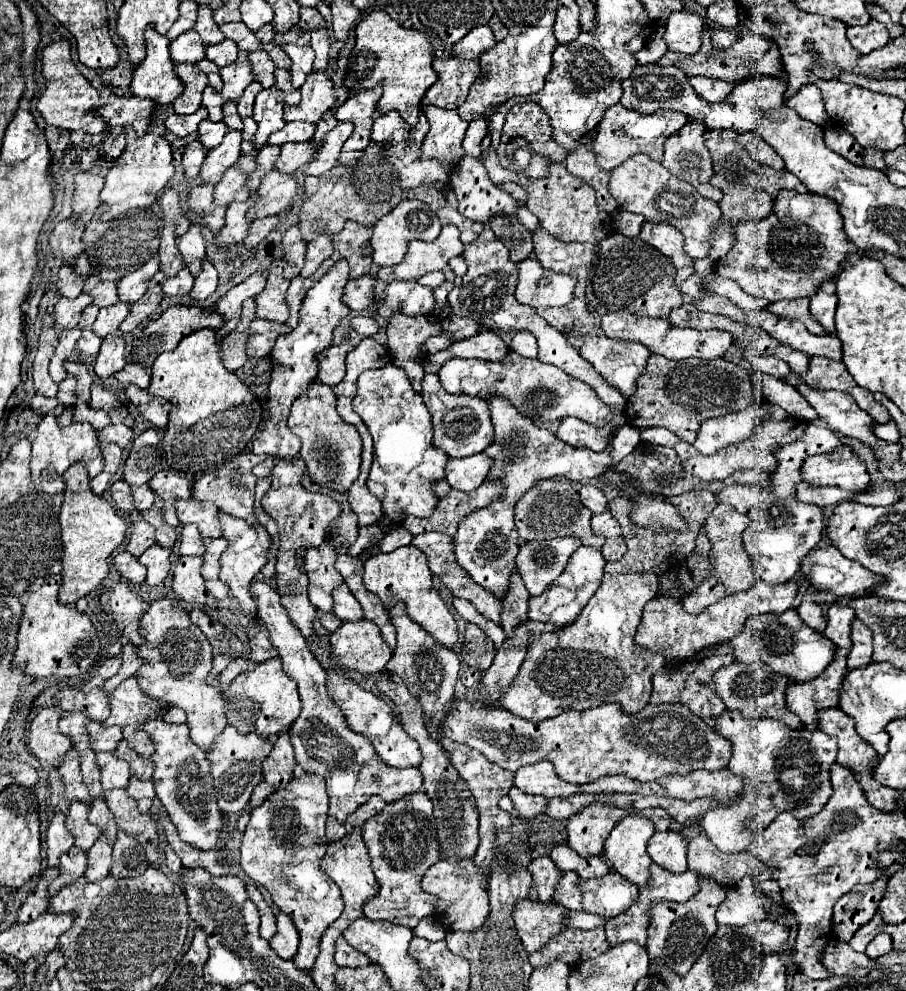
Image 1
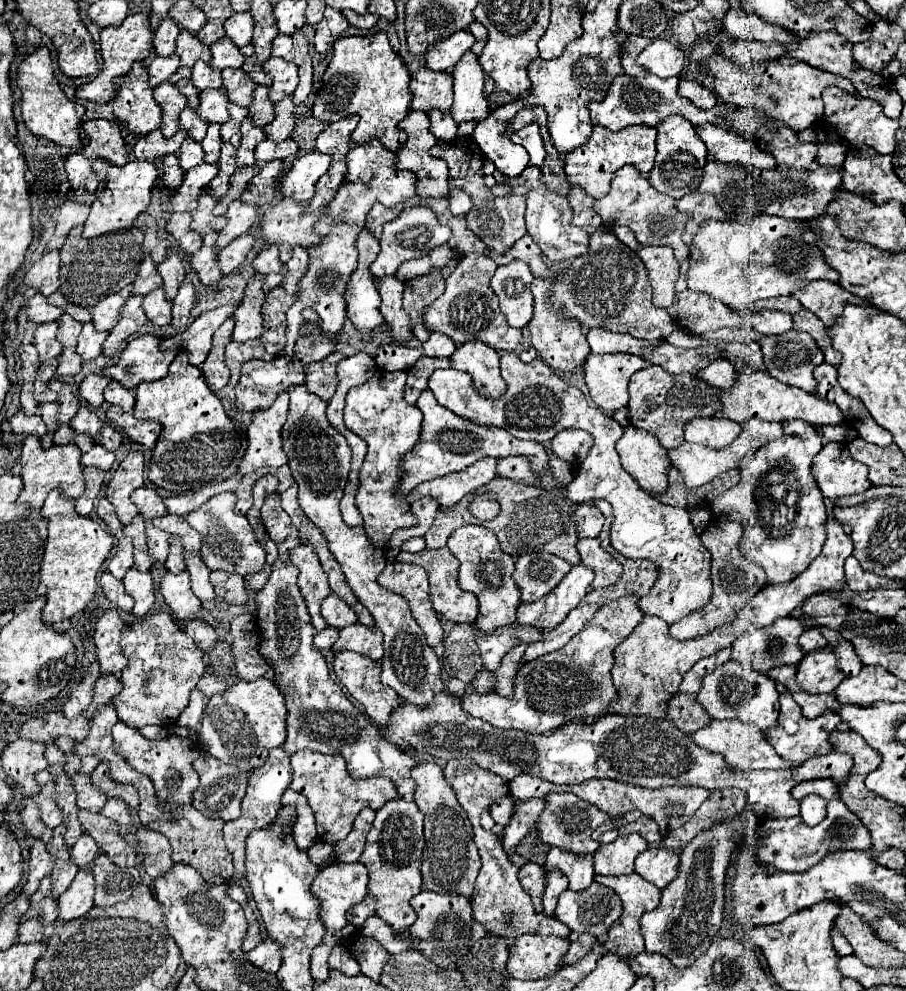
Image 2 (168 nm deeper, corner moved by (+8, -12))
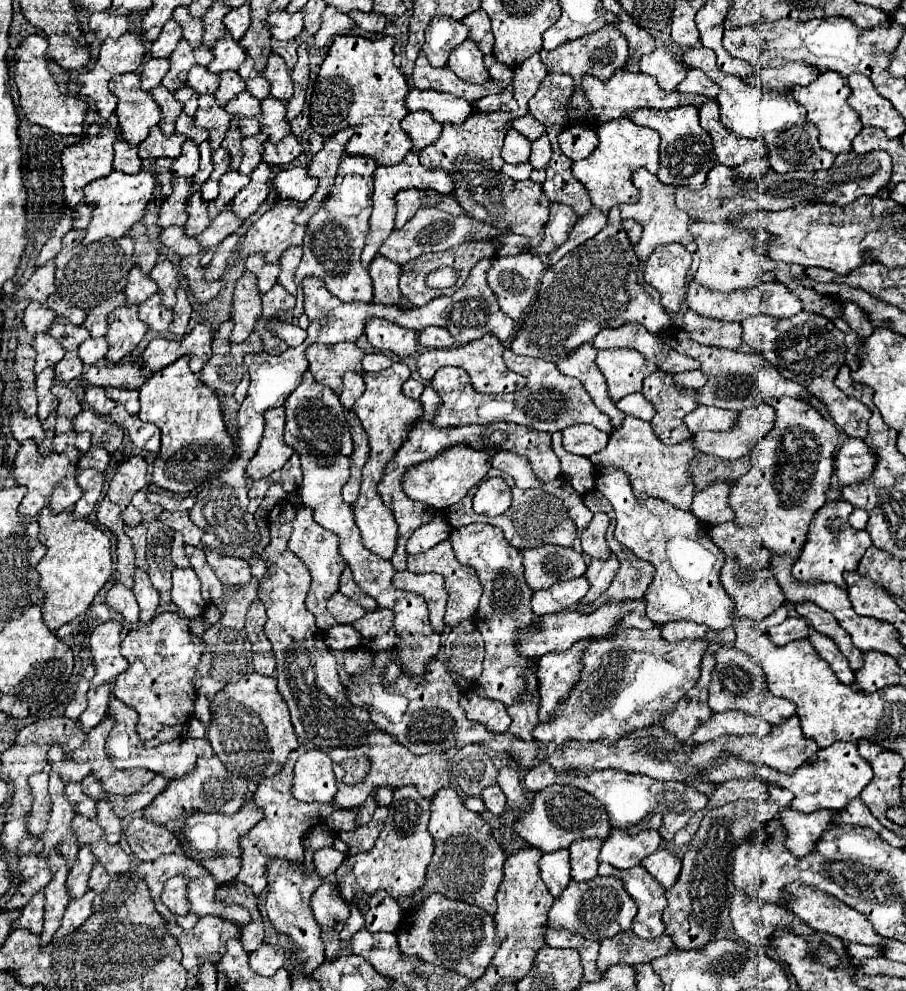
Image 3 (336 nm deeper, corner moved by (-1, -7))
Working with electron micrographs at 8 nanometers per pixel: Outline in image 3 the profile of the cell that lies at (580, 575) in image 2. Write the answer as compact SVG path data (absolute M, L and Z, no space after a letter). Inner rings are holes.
M584 575L576 579L560 581L554 587L536 591L532 595L532 611L534 615L546 615L546 613L576 609L576 605L588 593L588 589L590 589L590 581Z

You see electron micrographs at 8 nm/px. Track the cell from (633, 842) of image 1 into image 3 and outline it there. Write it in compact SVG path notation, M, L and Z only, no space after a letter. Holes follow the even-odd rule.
M614 829L604 841L598 859L618 869L630 869L640 865L646 855L654 853L660 843L662 839L654 829L640 831L638 835L628 835L622 829Z

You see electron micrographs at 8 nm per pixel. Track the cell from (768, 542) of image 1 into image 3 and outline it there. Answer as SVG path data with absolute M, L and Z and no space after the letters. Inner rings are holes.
M780 397L768 399L768 405L776 409L776 425L752 449L752 469L734 481L728 499L736 513L734 521L754 527L774 557L798 557L816 511L828 503L826 491L834 473L838 429L810 403Z

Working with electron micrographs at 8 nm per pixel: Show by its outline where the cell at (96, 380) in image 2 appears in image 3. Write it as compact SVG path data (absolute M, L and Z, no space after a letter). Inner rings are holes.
M86 387L84 401L90 405L90 409L94 409L98 413L110 413L110 409L116 407L116 403L110 401L106 397L106 391L100 389L100 387Z

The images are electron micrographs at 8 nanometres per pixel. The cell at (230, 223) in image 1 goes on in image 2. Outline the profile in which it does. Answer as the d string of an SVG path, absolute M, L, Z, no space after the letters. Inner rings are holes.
M209 232L203 236L203 246L197 254L189 256L189 264L191 264L191 270L197 272L199 276L199 282L203 286L211 286L215 284L219 278L221 278L221 272L219 272L219 264L217 264L217 252L213 250L213 244L217 240L217 234L215 232Z

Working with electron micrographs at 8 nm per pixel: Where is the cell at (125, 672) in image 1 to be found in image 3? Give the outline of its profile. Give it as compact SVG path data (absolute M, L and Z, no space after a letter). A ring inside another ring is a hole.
M104 683L104 685L88 691L88 709L80 715L80 727L84 731L90 731L104 719L110 697L112 697L112 683Z

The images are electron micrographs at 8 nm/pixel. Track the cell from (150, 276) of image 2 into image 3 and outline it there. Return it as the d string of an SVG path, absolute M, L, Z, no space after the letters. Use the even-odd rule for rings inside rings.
M136 265L130 275L128 275L128 285L126 285L126 305L138 305L144 299L148 299L150 295L154 295L158 291L158 285L154 279L148 279L148 275L144 275L140 271L140 267Z

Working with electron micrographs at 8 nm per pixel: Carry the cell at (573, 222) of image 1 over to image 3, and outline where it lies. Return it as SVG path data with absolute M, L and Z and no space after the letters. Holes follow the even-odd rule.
M550 203L550 217L548 223L544 225L544 239L536 247L538 253L552 253L556 251L562 243L568 241L568 235L576 223L578 215L574 213L572 207L564 203Z

